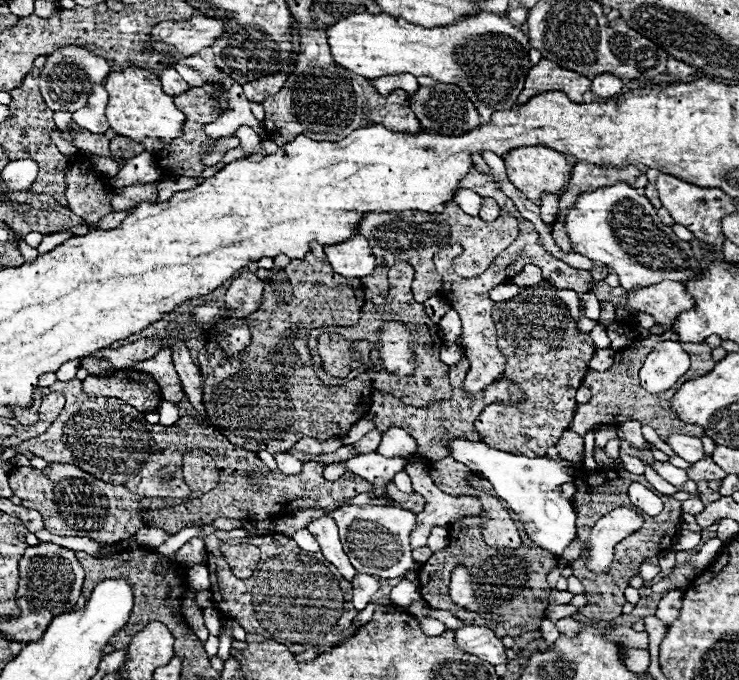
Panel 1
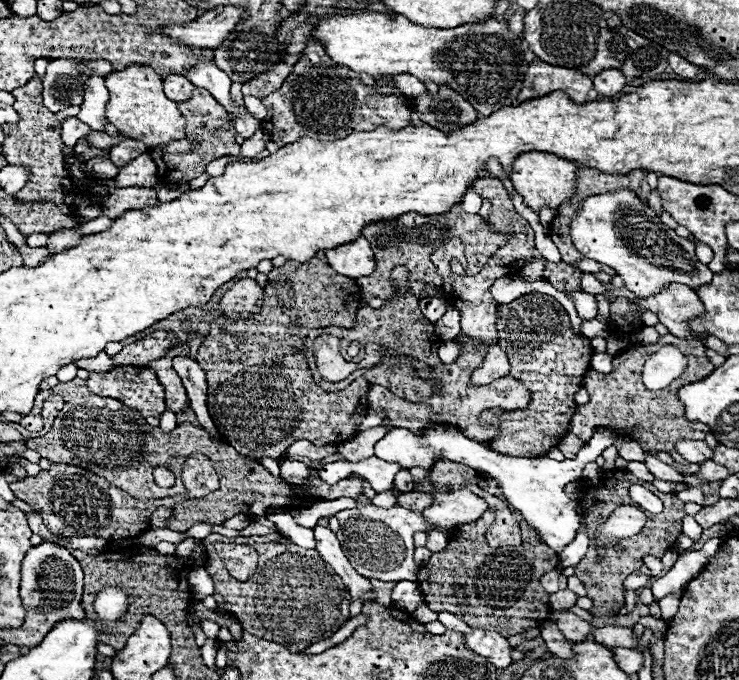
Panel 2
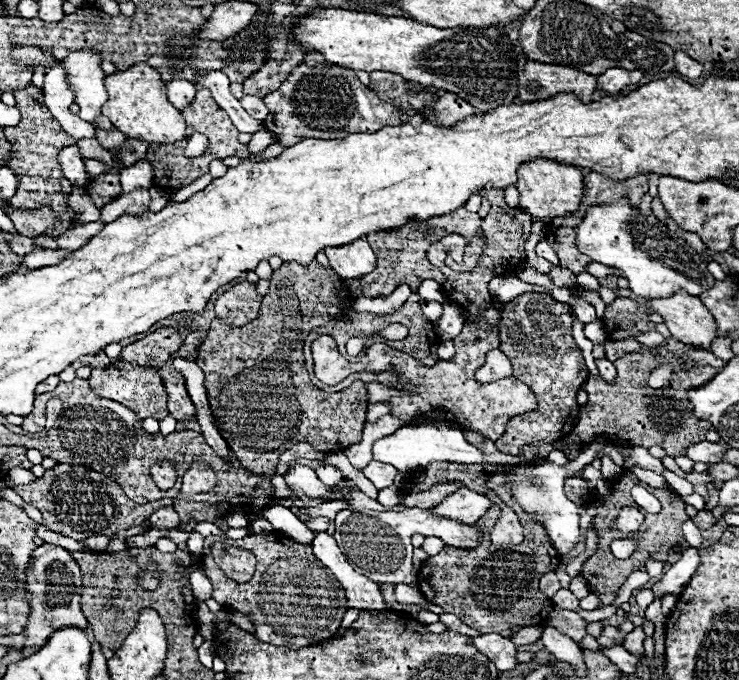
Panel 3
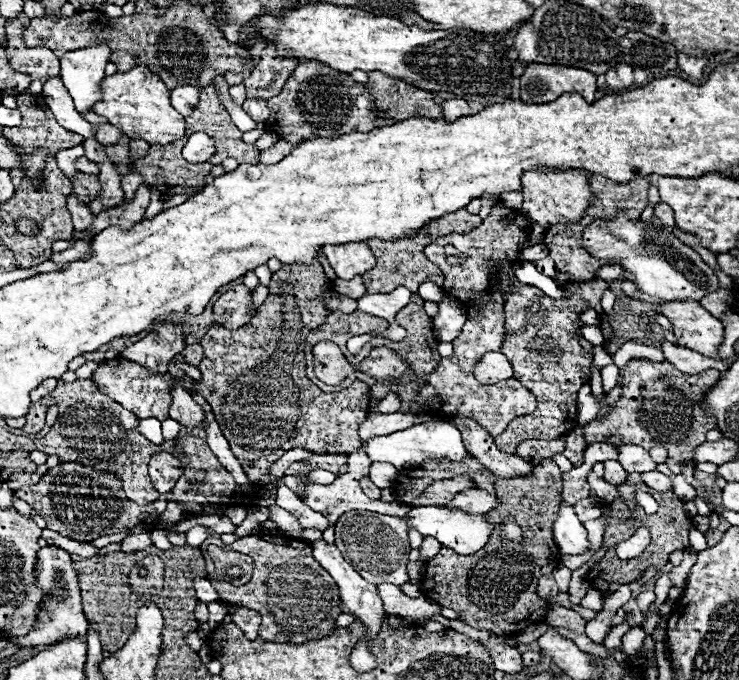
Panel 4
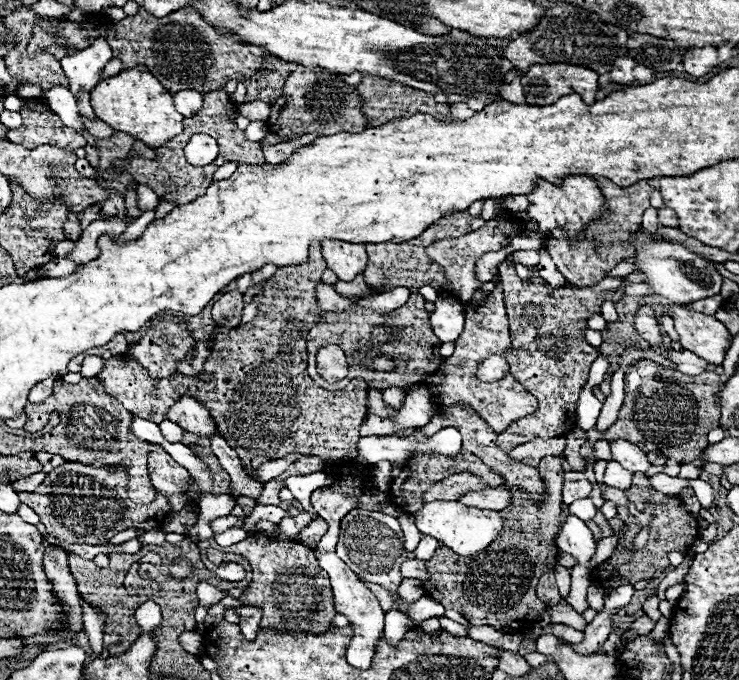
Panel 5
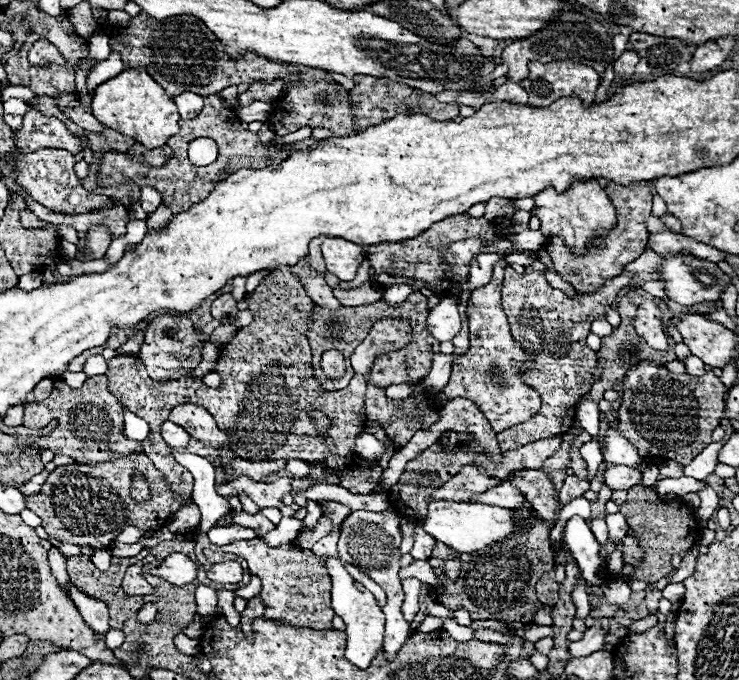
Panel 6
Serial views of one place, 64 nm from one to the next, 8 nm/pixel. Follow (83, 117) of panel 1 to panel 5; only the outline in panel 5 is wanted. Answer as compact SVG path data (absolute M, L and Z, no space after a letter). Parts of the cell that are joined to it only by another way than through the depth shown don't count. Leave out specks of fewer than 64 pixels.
M104 38L94 40L90 48L84 48L72 56L64 56L60 60L62 70L68 76L70 92L80 98L80 92L92 92L94 86L100 82L100 74L104 70L104 64L112 58L112 50Z

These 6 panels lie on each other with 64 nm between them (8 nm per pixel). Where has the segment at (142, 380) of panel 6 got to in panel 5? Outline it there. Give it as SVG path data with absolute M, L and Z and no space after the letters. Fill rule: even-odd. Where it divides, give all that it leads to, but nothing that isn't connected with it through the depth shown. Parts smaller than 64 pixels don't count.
M320 244L310 246L310 262L300 266L282 266L278 272L266 282L264 292L258 294L258 312L252 322L232 328L230 332L212 330L210 338L206 340L210 348L210 356L204 362L204 374L212 376L210 382L202 382L197 377L178 374L167 378L154 380L148 372L136 362L128 360L128 356L112 356L106 360L104 370L96 376L104 390L114 396L126 410L134 416L162 422L167 419L168 408L179 400L180 396L187 395L202 402L210 408L212 418L220 430L220 434L228 440L228 444L236 450L238 458L248 470L256 470L268 460L278 460L286 454L300 452L306 456L320 456L320 458L354 458L358 446L358 430L366 420L366 394L368 384L362 378L352 380L340 392L326 392L322 390L306 372L306 334L310 326L320 322L322 308L316 302L314 288L320 282L322 272L326 270L326 262L320 252ZM150 444L148 470L156 492L164 496L182 496L182 484L190 482L188 470L174 462L172 456L158 444Z

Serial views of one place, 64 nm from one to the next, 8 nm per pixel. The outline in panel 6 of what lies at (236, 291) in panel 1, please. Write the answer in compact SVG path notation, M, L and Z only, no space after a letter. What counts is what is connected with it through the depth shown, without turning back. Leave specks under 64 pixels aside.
M222 294L212 304L212 318L220 320L220 324L234 324L238 308L236 298L232 294Z

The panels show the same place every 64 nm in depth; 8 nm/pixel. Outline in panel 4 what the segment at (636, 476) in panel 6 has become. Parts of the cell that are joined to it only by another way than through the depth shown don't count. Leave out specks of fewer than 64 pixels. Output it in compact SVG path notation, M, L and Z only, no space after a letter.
M606 460L604 462L604 480L608 484L614 484L614 486L620 486L622 482L626 482L626 470L618 464L618 462L612 462L612 460Z

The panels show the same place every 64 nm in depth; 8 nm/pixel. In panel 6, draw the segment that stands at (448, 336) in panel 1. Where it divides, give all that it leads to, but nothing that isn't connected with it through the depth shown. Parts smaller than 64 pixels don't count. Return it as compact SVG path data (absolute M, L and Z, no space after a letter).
M442 298L440 304L430 310L426 324L432 336L438 338L440 342L454 340L454 336L462 330L458 304L452 298Z

